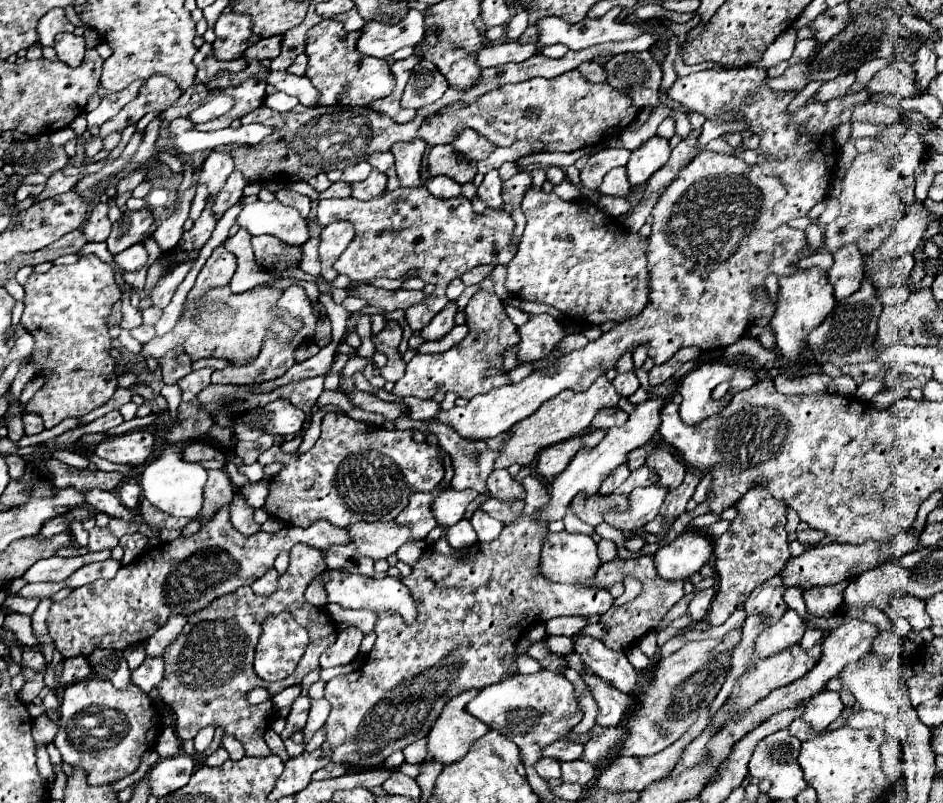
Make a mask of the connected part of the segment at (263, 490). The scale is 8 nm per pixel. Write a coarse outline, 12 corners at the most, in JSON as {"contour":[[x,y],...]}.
{"contour":[[266,481],[240,489],[250,507],[262,507],[268,497]]}

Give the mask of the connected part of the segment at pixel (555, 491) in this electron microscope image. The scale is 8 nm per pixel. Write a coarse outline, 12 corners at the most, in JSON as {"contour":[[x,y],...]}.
{"contour":[[664,397],[634,407],[624,427],[582,447],[550,485],[540,521],[562,519],[576,493],[600,483],[650,443]]}

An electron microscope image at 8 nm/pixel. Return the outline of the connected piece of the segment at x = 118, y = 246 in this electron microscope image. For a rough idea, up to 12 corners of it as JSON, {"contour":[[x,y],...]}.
{"contour":[[148,207],[126,209],[106,239],[116,255],[152,231]]}

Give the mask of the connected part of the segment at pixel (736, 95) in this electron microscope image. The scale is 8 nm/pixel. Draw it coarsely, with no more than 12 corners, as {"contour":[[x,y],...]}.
{"contour":[[758,67],[678,77],[668,97],[760,135],[788,223],[826,199],[834,131],[868,89],[788,111]]}

